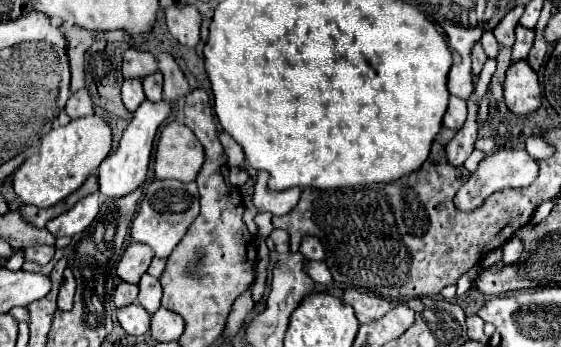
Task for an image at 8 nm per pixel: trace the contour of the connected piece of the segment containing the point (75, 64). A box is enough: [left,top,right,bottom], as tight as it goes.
[64,26,100,92]

